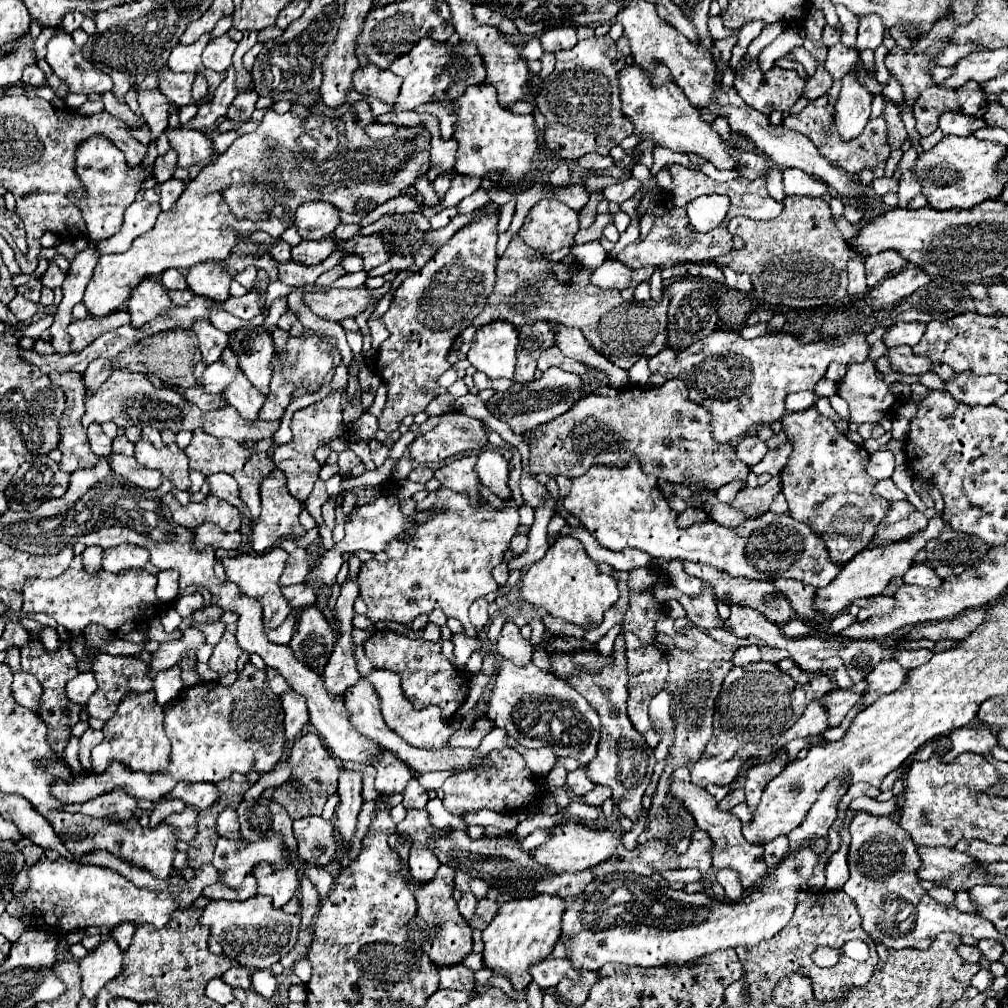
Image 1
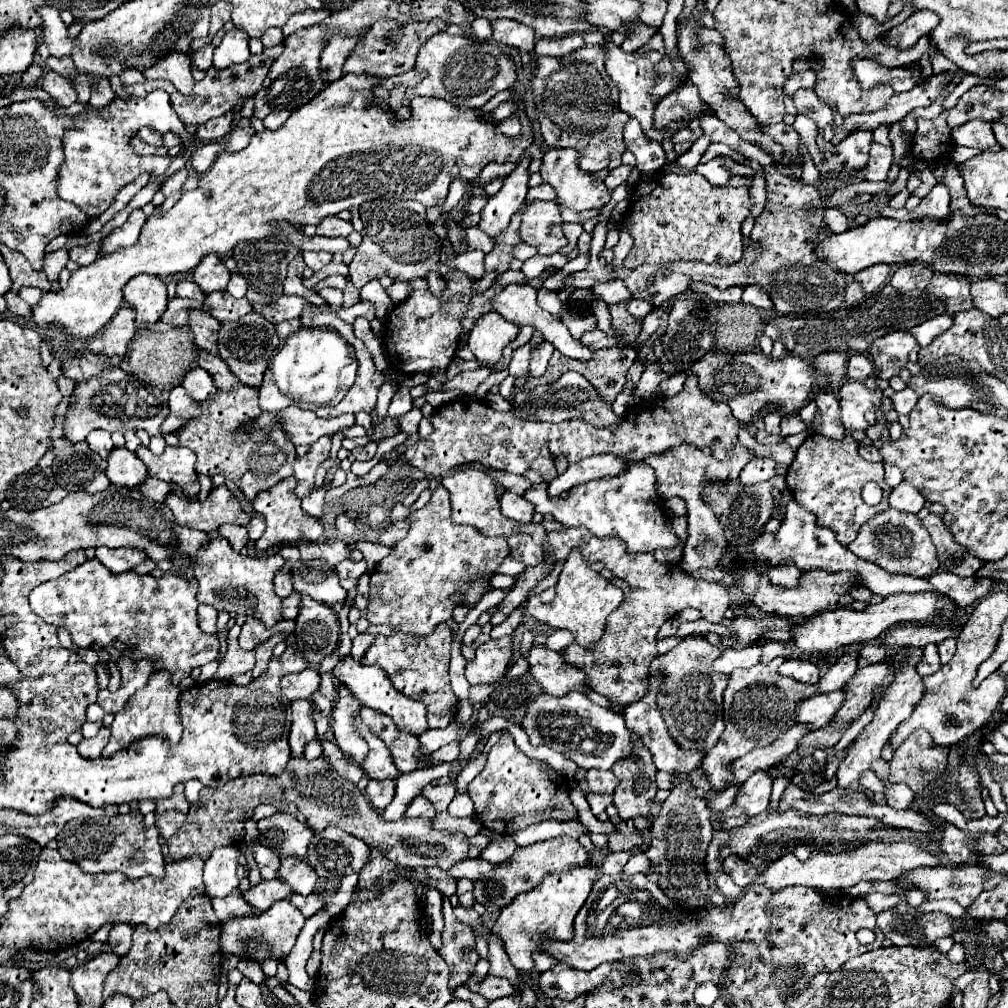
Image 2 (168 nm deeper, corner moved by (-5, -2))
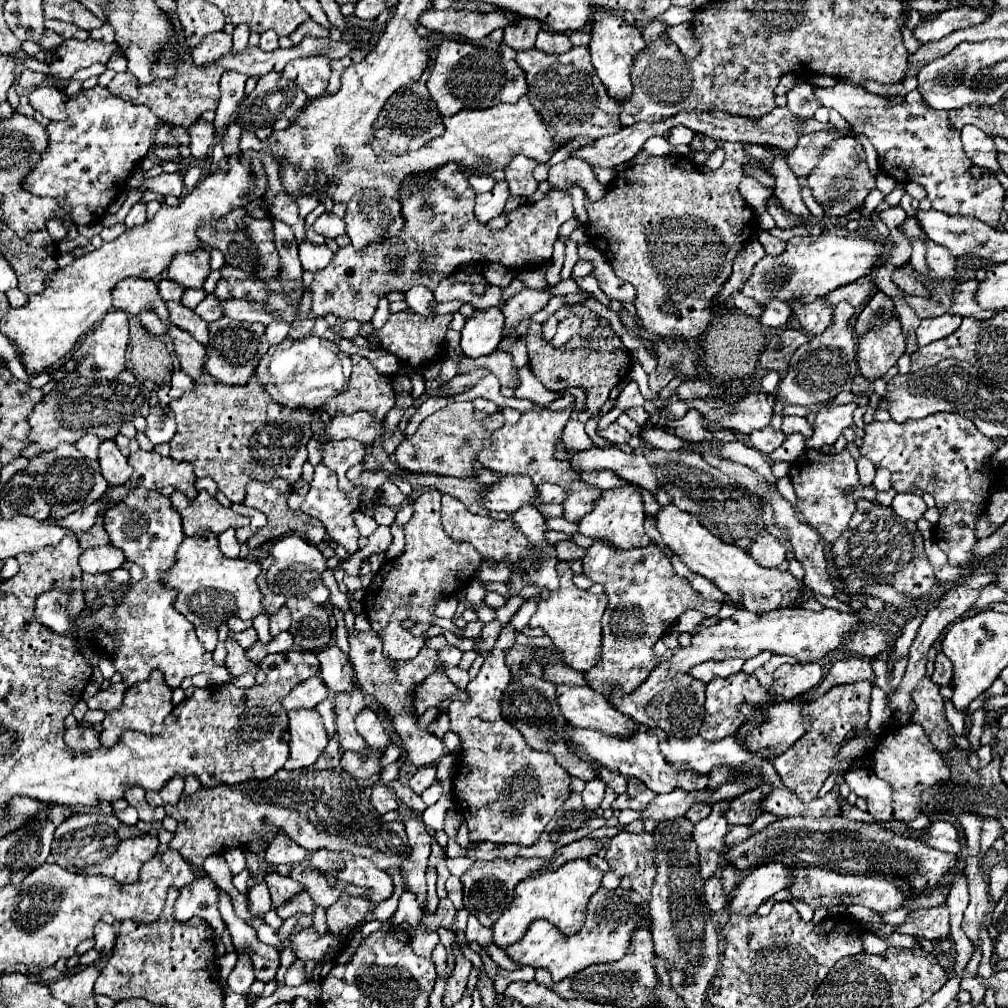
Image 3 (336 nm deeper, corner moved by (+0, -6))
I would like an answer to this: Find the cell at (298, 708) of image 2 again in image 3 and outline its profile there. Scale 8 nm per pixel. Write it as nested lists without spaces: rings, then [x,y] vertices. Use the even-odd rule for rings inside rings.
[[[291,711],[289,713],[289,733],[291,733],[291,753],[285,763],[287,771],[303,769],[313,765],[325,751],[329,737],[323,727],[321,715],[311,711]]]

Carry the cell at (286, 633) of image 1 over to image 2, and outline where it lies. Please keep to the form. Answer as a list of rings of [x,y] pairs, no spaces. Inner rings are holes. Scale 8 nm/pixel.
[[[276,633],[272,635],[270,639],[262,641],[258,647],[254,647],[254,655],[256,655],[256,665],[252,669],[252,677],[260,677],[264,673],[264,667],[268,667],[268,661],[272,657],[272,649],[280,643],[280,641],[286,641],[288,635],[282,635],[282,633]]]

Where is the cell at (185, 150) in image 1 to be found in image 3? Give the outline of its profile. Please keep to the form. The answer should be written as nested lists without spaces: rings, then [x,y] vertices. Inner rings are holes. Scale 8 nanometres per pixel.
[[[101,85],[79,91],[67,101],[67,119],[47,125],[49,145],[37,167],[25,175],[23,189],[37,197],[57,199],[75,225],[99,221],[109,203],[125,191],[125,181],[135,163],[147,155],[149,139],[159,123],[149,107],[125,103]]]

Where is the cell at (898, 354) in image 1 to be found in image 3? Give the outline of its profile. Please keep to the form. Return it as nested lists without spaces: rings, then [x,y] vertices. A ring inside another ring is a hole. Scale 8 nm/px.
[[[891,317],[885,325],[873,327],[859,337],[857,365],[861,375],[869,381],[879,379],[906,351],[906,339],[897,317]]]

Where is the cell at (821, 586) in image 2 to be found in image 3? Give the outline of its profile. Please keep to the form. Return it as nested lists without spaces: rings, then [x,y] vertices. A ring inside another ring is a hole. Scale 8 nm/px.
[[[675,505],[661,507],[655,515],[657,529],[661,533],[661,541],[693,571],[709,581],[713,581],[723,593],[729,595],[733,603],[739,603],[743,609],[763,613],[763,611],[775,611],[785,609],[789,603],[787,599],[811,599],[813,591],[801,593],[803,587],[801,581],[797,581],[791,573],[781,573],[777,569],[765,569],[759,567],[751,555],[735,545],[723,543],[719,537],[715,537],[709,529],[705,529],[695,515],[679,511]]]

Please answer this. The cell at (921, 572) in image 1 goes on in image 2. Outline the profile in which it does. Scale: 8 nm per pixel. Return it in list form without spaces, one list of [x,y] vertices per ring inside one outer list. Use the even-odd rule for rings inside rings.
[[[940,571],[928,577],[928,583],[942,595],[948,595],[958,607],[970,607],[972,603],[976,603],[978,599],[986,597],[992,583],[984,583],[984,579],[976,579],[976,577],[958,577],[952,575],[948,571]]]

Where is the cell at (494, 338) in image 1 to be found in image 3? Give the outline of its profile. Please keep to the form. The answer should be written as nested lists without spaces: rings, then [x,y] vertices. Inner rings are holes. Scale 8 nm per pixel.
[[[497,307],[475,309],[461,331],[461,347],[467,357],[489,355],[503,337],[503,313]]]

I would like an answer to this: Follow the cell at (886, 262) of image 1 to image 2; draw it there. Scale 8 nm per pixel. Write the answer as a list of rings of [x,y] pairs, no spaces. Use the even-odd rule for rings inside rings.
[[[878,263],[874,267],[866,267],[864,271],[858,271],[854,275],[854,281],[862,283],[864,293],[876,293],[876,291],[880,291],[880,287],[884,287],[888,283],[890,275],[892,275],[892,265]]]

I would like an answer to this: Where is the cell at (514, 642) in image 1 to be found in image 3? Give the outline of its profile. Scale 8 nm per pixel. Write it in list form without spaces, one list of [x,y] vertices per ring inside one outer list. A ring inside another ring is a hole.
[[[557,685],[557,703],[565,719],[575,727],[595,729],[611,737],[629,737],[639,729],[639,723],[629,715],[623,715],[589,685],[569,687]]]

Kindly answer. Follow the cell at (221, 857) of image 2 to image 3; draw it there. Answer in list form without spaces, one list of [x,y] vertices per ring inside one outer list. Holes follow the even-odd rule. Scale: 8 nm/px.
[[[209,877],[199,879],[179,889],[179,897],[173,907],[173,919],[177,923],[185,923],[191,917],[205,919],[217,933],[217,939],[221,937],[225,925],[217,909],[217,889]]]

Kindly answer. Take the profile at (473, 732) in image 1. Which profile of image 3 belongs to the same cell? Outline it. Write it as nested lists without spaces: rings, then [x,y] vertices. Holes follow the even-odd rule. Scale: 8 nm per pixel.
[[[419,767],[413,777],[409,779],[409,787],[413,793],[421,795],[427,787],[431,787],[435,783],[435,767]]]

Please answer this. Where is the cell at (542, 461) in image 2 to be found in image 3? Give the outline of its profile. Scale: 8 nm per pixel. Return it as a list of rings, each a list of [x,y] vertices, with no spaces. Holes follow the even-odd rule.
[[[567,407],[561,411],[535,409],[525,413],[517,425],[503,425],[499,431],[495,431],[491,437],[491,445],[477,455],[477,461],[493,473],[507,475],[507,469],[511,469],[519,475],[531,477],[533,485],[555,483],[563,487],[569,495],[573,495],[573,509],[563,509],[563,519],[571,523],[579,523],[581,517],[593,509],[593,503],[601,497],[603,491],[581,481],[581,475],[571,469],[571,461],[559,461],[555,457],[555,449],[561,443],[561,431],[567,425],[573,409],[575,407]]]

